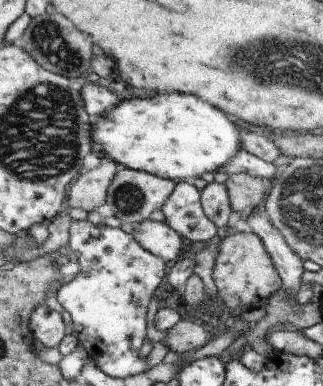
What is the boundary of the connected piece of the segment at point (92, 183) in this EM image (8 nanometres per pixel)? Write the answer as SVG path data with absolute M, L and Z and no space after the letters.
M100 156L97 168L82 173L82 178L71 188L69 208L81 208L87 213L102 209L107 204L107 192L114 180L118 165L112 158Z

